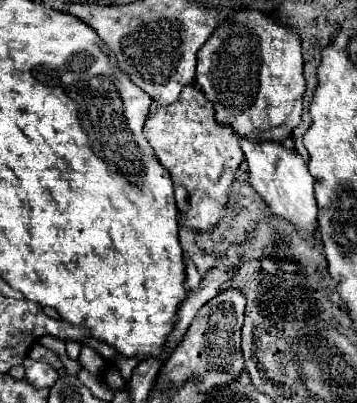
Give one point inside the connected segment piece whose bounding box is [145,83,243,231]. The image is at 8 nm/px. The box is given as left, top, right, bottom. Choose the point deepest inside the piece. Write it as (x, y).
(202, 156)

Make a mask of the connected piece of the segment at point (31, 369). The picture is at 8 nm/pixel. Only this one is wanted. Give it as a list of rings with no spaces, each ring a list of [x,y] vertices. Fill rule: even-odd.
[[[29,357],[23,359],[25,363],[25,379],[31,381],[35,387],[51,387],[57,381],[57,371],[41,361],[33,361]]]

